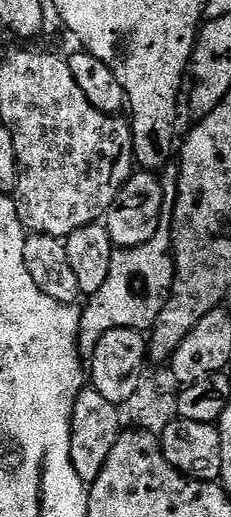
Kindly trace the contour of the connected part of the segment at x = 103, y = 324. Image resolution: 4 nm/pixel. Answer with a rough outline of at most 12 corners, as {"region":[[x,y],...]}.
{"region":[[168,232],[121,248],[84,306],[77,350],[153,328],[173,285]]}

